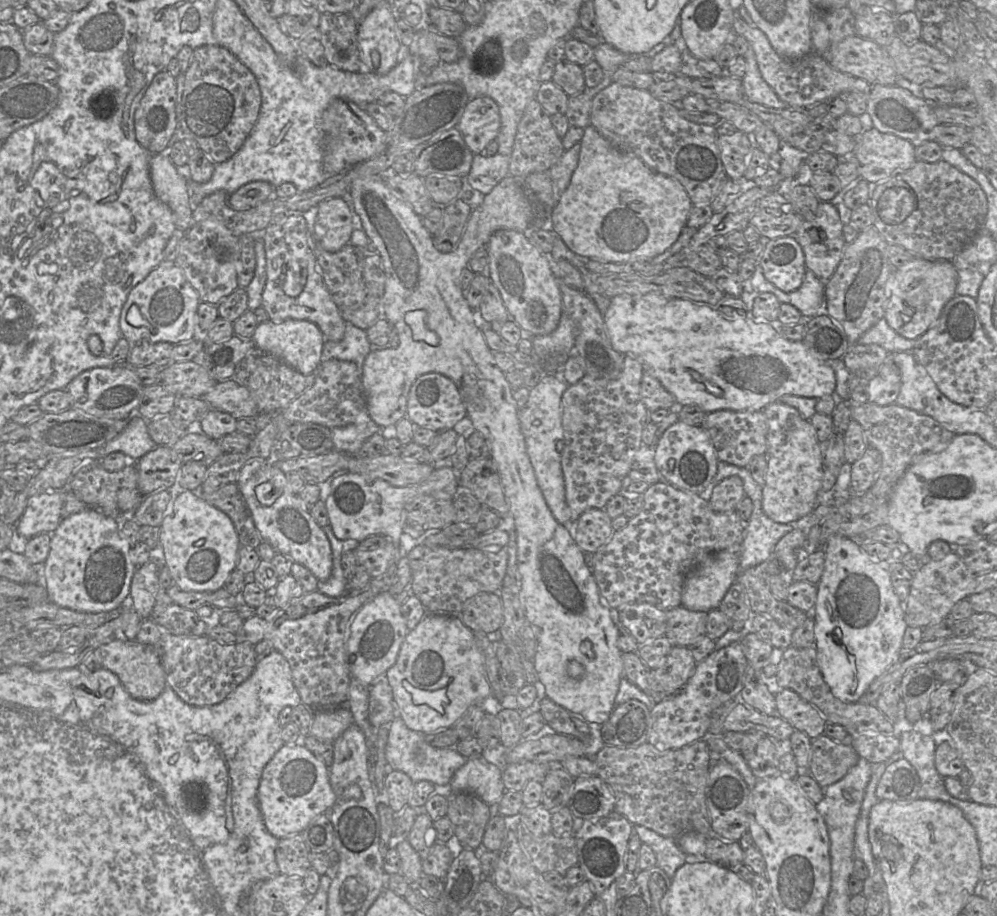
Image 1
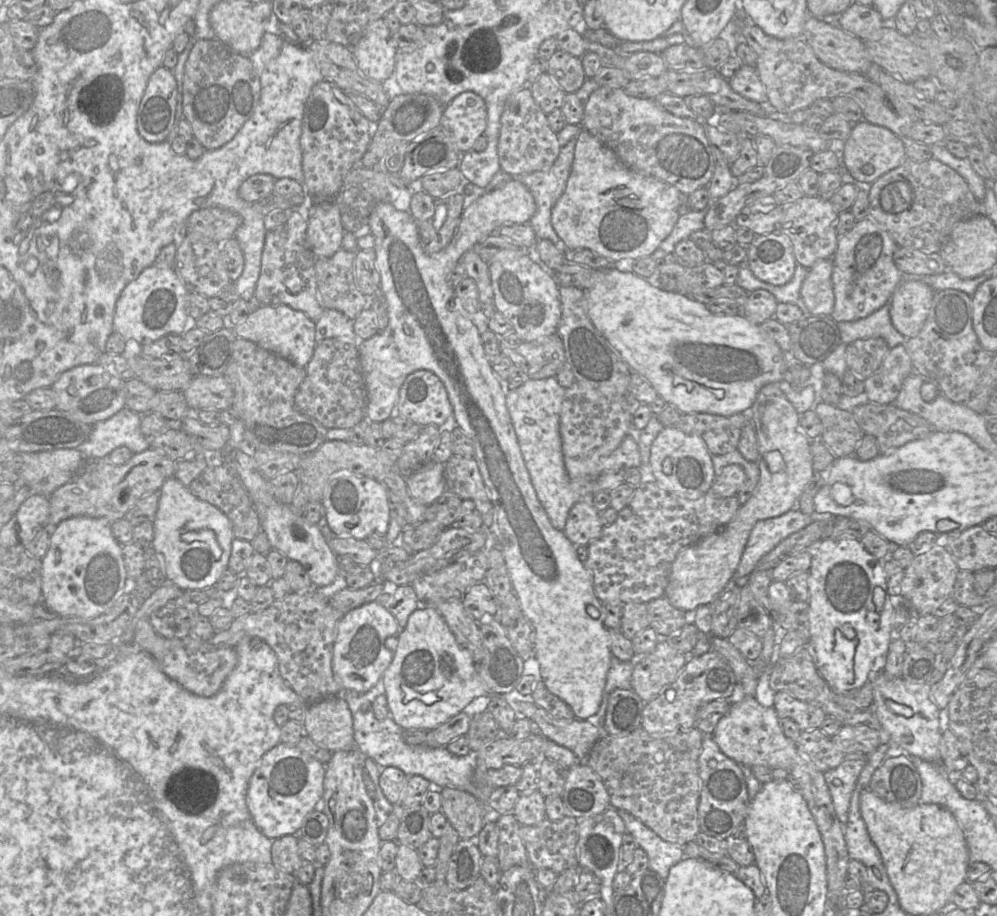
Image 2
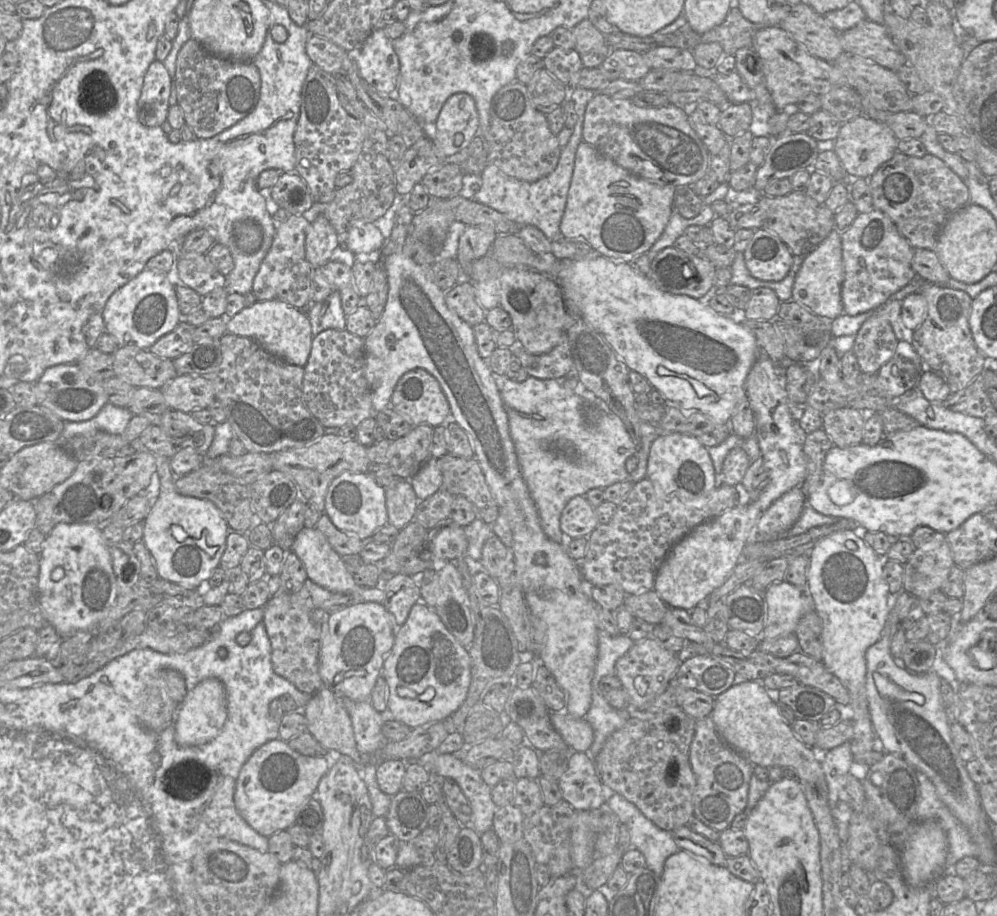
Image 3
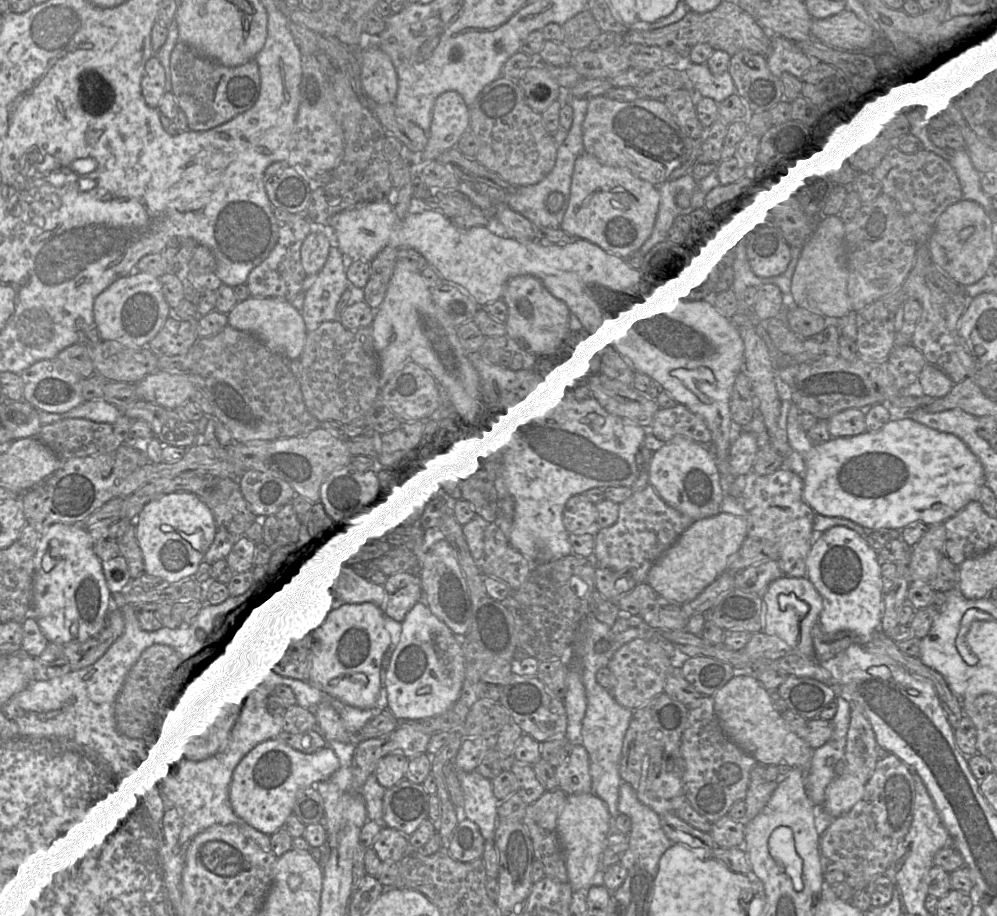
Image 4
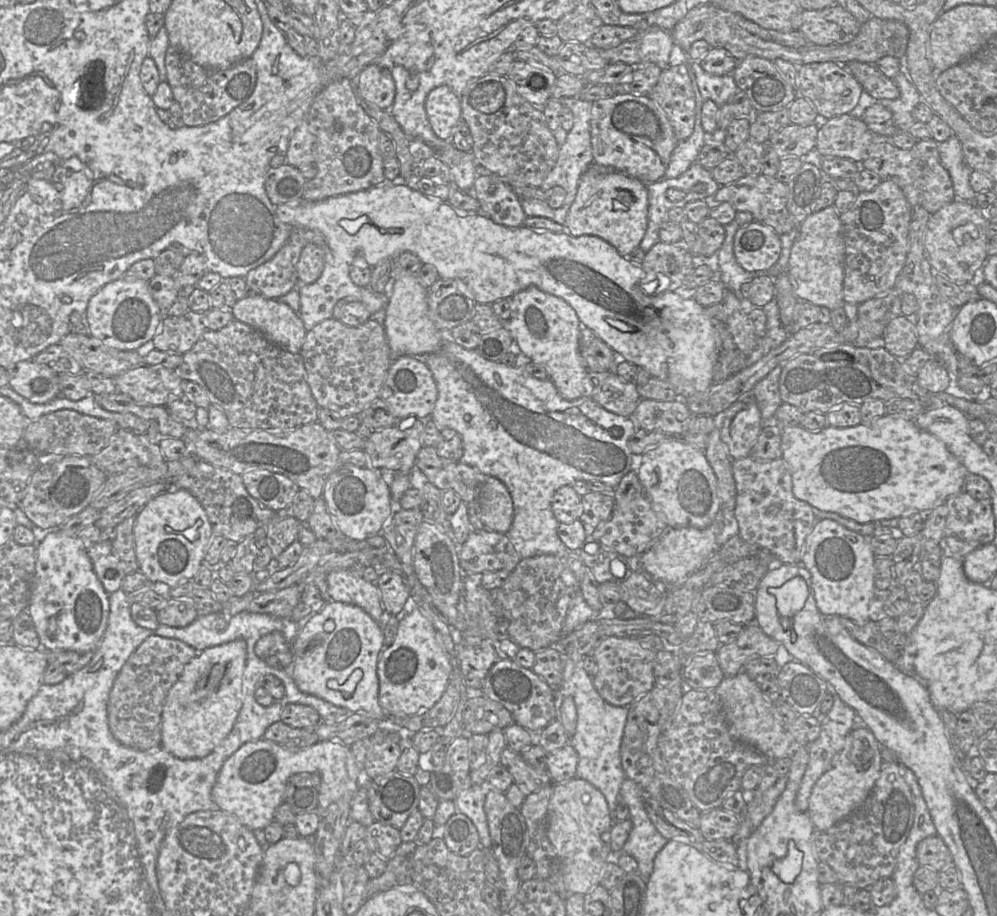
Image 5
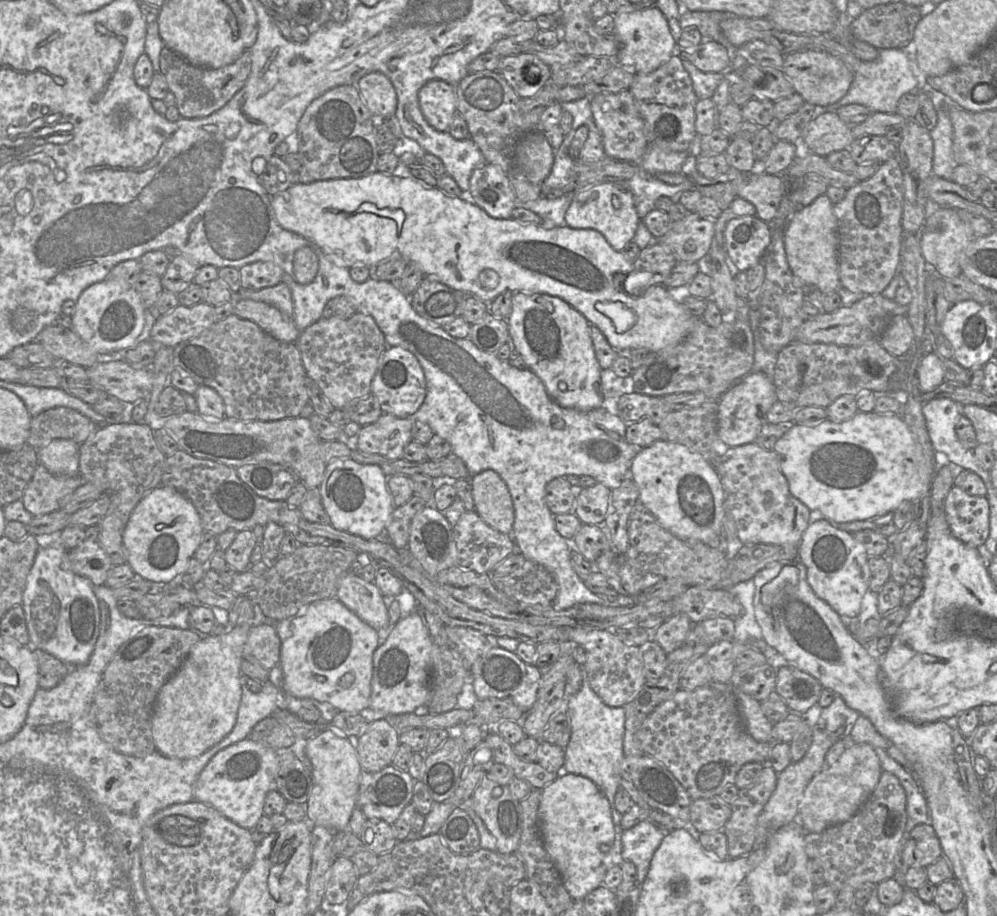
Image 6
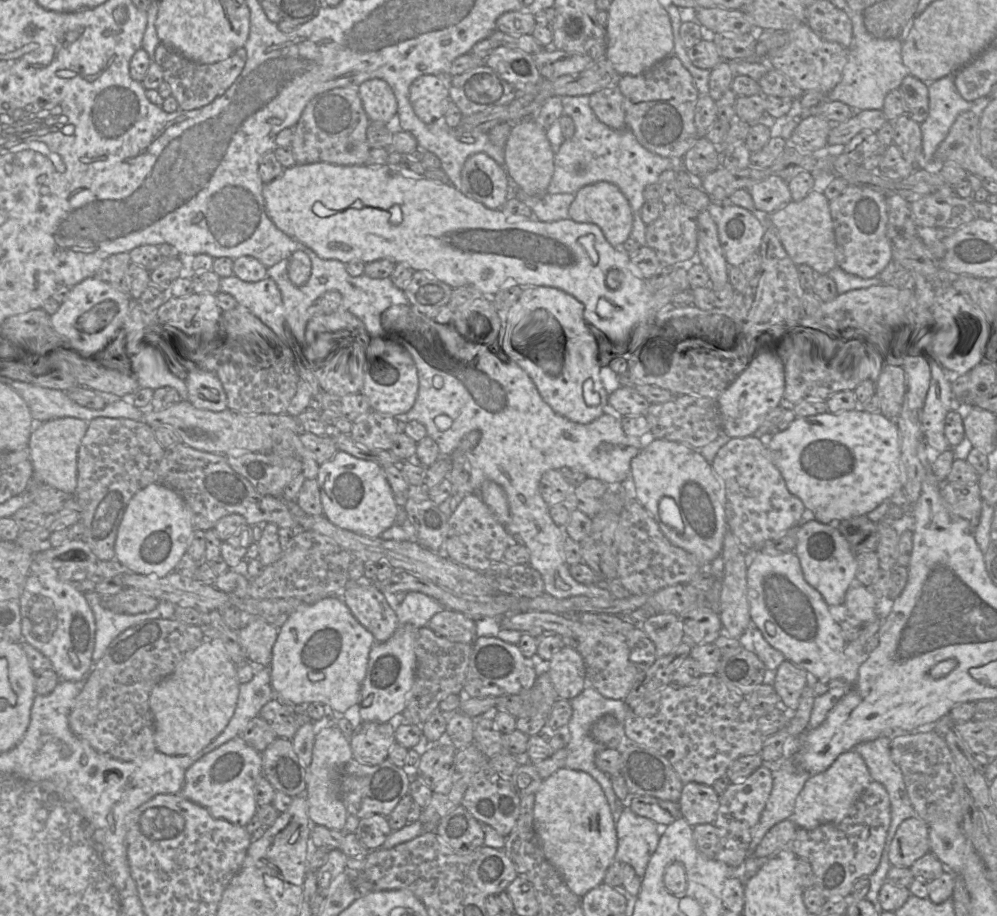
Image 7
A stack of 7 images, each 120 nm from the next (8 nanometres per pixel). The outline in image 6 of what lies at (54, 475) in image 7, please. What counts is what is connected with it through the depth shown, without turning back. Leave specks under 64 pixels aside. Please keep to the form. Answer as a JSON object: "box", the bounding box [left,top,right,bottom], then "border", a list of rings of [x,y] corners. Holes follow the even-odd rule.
{"box":[37,439,79,476],"border":[[[55,439],[37,450],[38,461],[50,473],[63,476],[79,475],[79,445],[68,439]]]}

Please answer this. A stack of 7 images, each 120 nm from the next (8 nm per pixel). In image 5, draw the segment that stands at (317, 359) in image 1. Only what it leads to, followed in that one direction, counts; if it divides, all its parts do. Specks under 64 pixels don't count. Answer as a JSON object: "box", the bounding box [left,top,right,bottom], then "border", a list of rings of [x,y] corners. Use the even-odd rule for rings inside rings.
{"box":[231,295,306,354],"border":[[[247,295],[231,308],[235,320],[259,330],[269,341],[300,354],[306,329],[298,313],[276,299]]]}

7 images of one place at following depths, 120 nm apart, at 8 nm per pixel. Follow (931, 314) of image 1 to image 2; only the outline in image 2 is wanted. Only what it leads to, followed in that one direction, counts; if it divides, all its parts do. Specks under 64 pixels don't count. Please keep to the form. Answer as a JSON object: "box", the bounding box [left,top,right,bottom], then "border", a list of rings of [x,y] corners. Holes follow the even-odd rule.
{"box":[890,280,935,338],"border":[[[903,280],[891,297],[890,317],[906,338],[915,337],[926,322],[935,290],[918,280]]]}

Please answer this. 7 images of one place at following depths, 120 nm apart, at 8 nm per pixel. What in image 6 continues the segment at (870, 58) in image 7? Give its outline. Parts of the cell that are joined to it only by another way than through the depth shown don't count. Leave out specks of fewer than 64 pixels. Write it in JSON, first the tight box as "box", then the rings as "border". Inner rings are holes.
{"box":[815,49,917,117],"border":[[[881,49],[874,61],[863,62],[859,66],[847,94],[838,102],[826,107],[815,106],[815,117],[826,112],[836,112],[848,104],[866,106],[871,112],[896,113],[898,101],[904,94],[916,93],[917,78],[910,68],[908,57],[903,49]]]}

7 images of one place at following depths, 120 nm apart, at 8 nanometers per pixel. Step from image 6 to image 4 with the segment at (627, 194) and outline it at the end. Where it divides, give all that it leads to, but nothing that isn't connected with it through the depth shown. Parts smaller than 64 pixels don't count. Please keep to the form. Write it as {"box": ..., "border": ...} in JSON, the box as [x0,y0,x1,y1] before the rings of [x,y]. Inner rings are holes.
{"box":[560,152,660,258],"border":[[[587,152],[574,166],[569,205],[560,228],[621,258],[638,251],[650,237],[660,203],[658,187],[625,168],[607,166]]]}

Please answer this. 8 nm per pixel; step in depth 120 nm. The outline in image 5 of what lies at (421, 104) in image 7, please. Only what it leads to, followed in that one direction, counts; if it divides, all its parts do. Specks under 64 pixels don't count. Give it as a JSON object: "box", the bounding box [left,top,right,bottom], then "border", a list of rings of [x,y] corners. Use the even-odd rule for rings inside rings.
{"box":[425,85,462,141],"border":[[[441,85],[429,92],[425,101],[425,111],[434,134],[445,141],[451,141],[457,125],[462,121],[460,97],[447,86]]]}

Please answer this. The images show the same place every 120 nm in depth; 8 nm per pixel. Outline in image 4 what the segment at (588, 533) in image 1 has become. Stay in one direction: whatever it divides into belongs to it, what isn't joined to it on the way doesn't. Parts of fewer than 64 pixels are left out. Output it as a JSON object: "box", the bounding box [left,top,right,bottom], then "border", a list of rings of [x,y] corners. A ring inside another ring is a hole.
{"box":[562,494,600,536],"border":[[[583,494],[571,496],[563,509],[562,521],[568,533],[589,533],[595,536],[600,530],[596,522],[597,511],[595,504],[591,503]]]}

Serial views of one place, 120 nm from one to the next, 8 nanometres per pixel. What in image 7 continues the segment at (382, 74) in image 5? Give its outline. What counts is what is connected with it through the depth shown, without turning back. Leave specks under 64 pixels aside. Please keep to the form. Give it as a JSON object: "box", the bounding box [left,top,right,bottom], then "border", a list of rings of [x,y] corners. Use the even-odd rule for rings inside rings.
{"box":[358,80,397,123],"border":[[[367,80],[359,86],[358,93],[371,122],[388,123],[397,114],[397,100],[386,81]]]}

